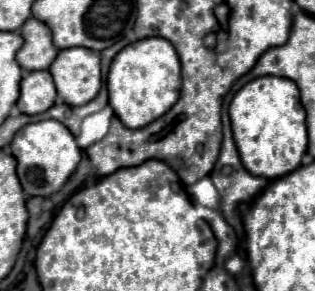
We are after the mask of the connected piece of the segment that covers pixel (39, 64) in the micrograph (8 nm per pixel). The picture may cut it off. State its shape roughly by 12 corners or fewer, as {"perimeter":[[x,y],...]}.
{"perimeter":[[37,18],[21,26],[17,62],[47,70],[57,56],[51,30]]}

